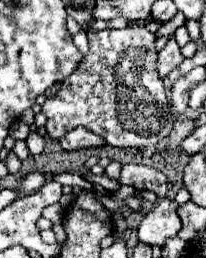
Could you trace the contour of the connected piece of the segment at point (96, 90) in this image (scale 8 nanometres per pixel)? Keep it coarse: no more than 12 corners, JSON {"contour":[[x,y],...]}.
{"contour":[[146,27],[88,33],[90,49],[42,113],[60,139],[110,147],[172,131]]}

